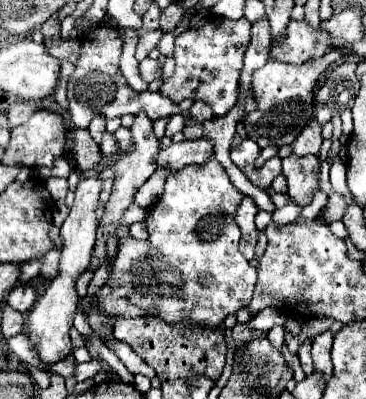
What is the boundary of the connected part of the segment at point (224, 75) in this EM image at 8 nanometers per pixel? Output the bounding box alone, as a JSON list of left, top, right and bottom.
[159,17,251,117]

